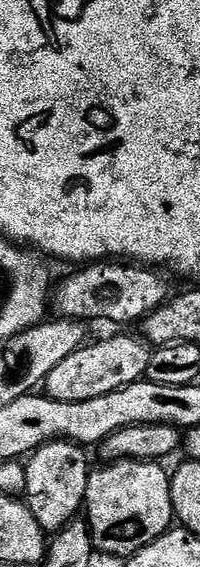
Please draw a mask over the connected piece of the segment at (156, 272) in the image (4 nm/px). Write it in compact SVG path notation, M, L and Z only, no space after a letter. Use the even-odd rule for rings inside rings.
M101 260L85 265L77 274L59 279L54 290L54 310L61 318L74 318L77 322L95 323L95 318L109 318L112 322L143 323L146 315L164 305L170 297L168 282L159 269L149 268L143 264L129 264L124 260Z

